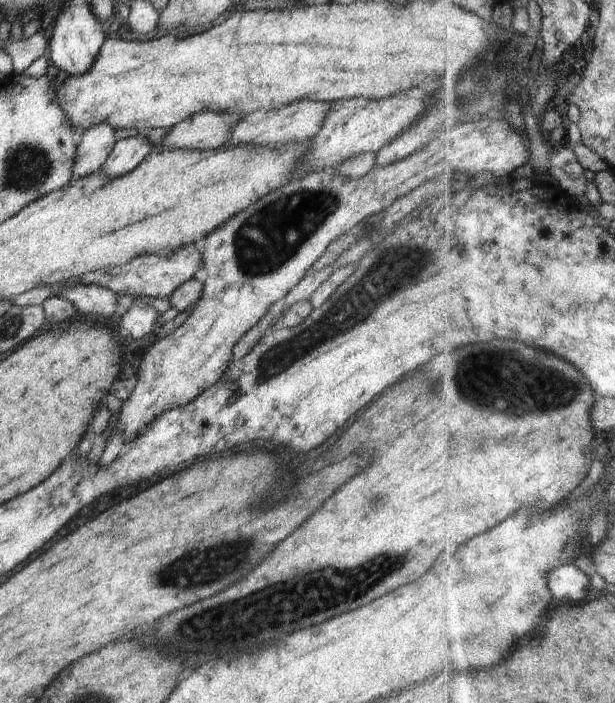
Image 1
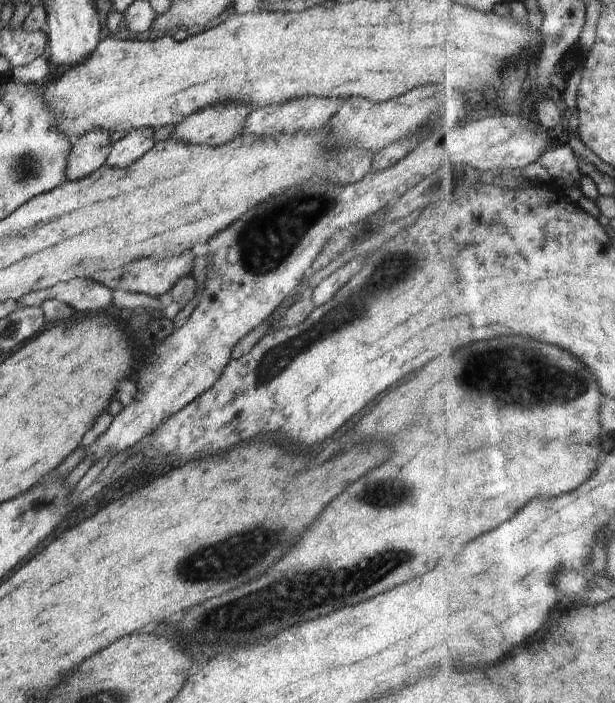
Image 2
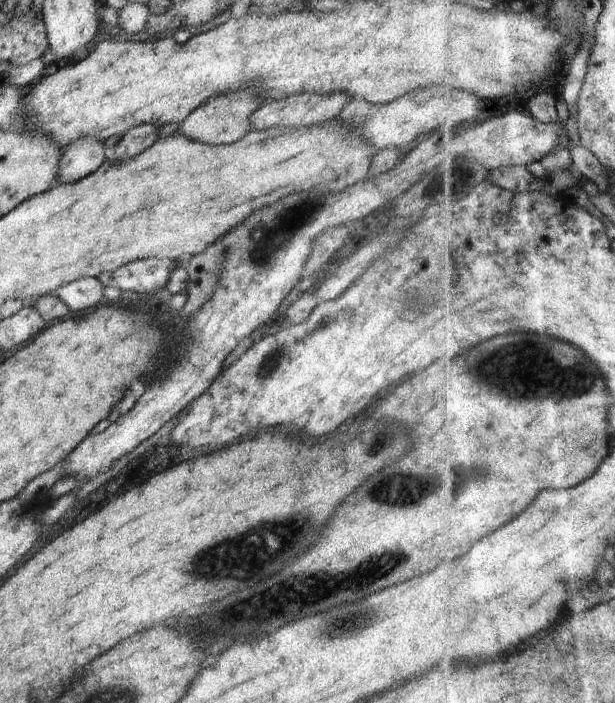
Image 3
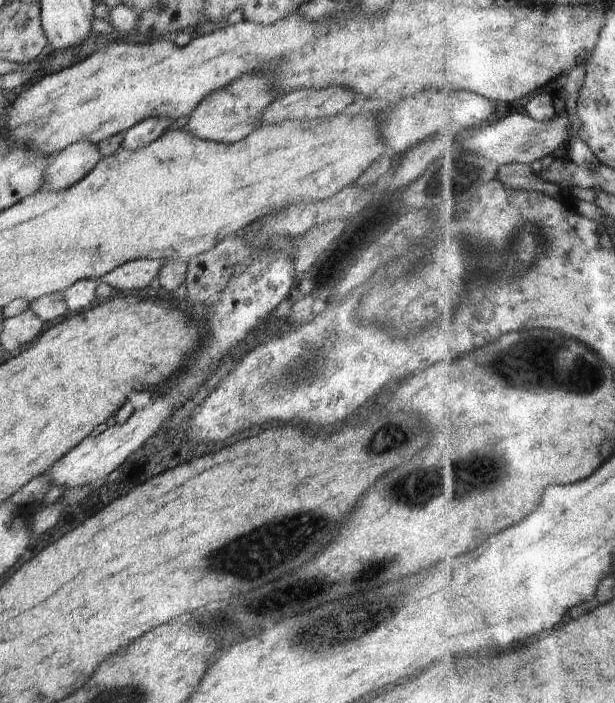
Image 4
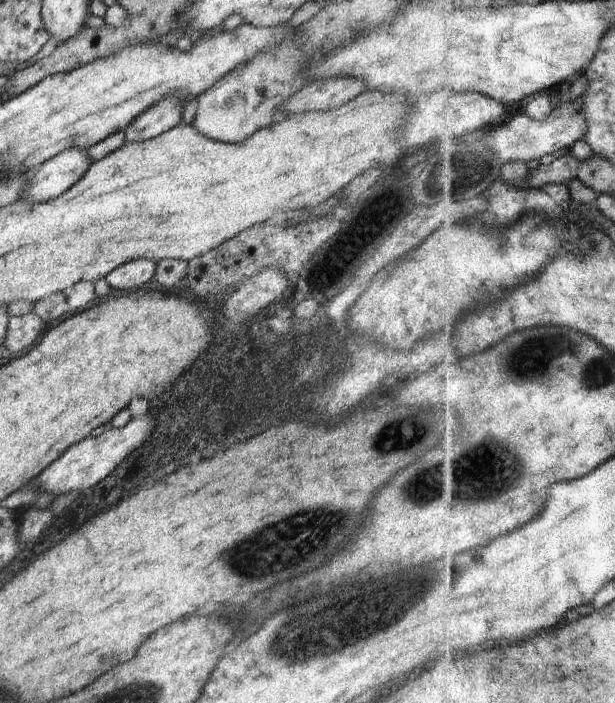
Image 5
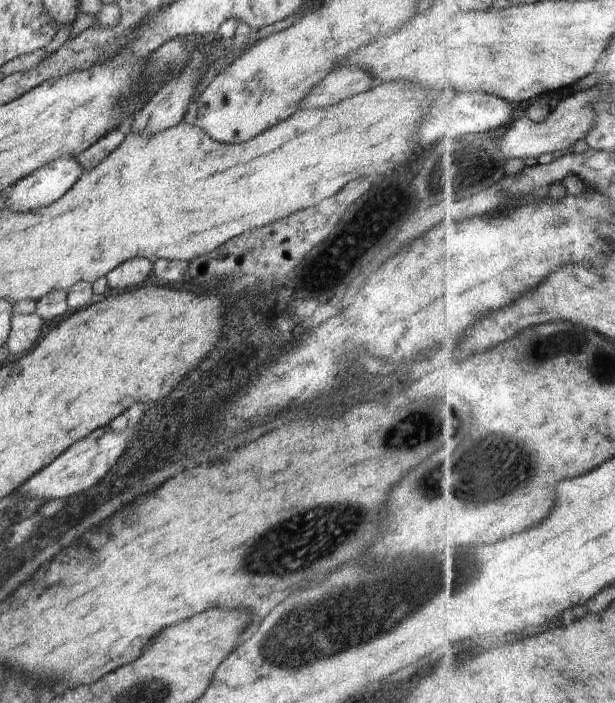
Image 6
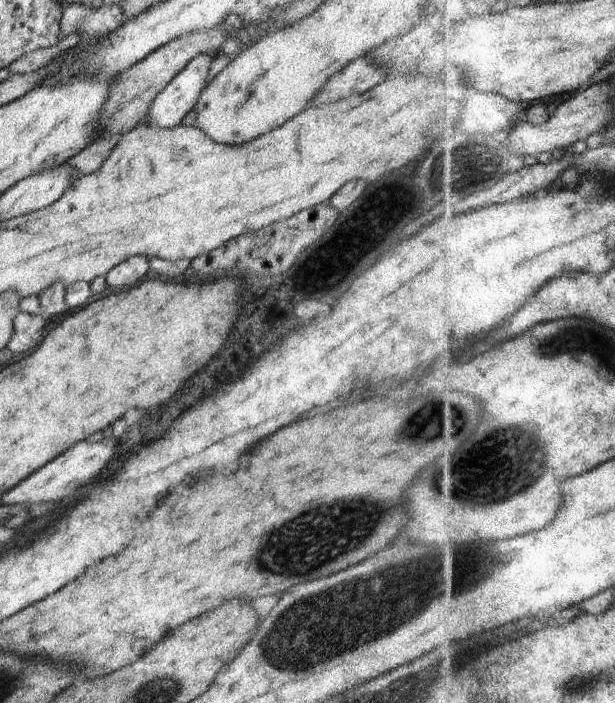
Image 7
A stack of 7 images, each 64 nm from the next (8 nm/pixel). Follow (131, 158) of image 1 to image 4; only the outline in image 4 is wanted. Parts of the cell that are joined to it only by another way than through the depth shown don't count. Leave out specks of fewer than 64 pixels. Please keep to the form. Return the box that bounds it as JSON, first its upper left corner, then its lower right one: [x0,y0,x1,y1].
[121,116,174,150]

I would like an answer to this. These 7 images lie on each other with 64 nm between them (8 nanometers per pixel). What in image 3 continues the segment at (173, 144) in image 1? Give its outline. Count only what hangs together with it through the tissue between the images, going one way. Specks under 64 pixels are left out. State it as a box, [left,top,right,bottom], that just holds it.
[178,87,262,146]

